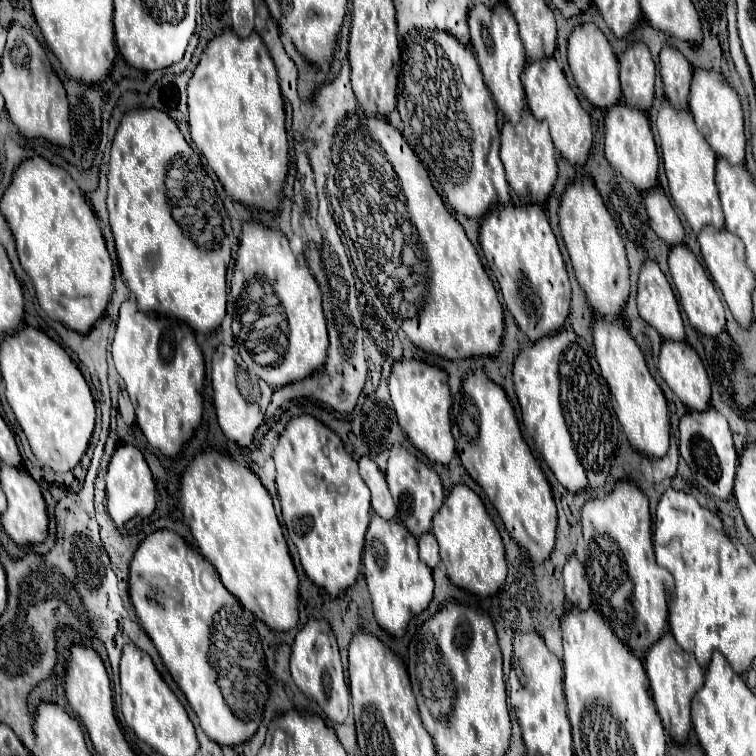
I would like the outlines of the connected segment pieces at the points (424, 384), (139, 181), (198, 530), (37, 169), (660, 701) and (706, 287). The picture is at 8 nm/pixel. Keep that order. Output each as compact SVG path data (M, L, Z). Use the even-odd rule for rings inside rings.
M399 360L393 364L389 376L389 392L399 426L407 434L411 444L431 462L447 466L455 456L455 438L449 418L451 392L447 384L447 374L437 366L427 366L421 360Z
M149 108L149 110L133 110L133 112L127 112L127 116L123 116L123 122L119 124L117 128L117 134L115 134L115 140L113 140L113 146L111 146L111 160L109 160L109 174L107 174L107 180L109 180L109 194L107 194L107 210L109 210L109 224L111 224L111 230L113 230L113 238L115 238L115 248L117 248L117 258L119 258L119 266L121 266L121 276L123 280L127 282L129 290L135 294L135 302L137 302L137 308L141 308L141 312L155 312L155 314L165 314L165 316L175 316L177 320L181 320L183 324L187 324L189 328L193 328L193 332L201 332L201 334L209 334L213 330L217 330L217 326L223 322L225 318L225 308L227 308L227 280L225 280L225 274L227 274L227 262L231 260L231 226L227 224L227 212L225 208L221 206L221 200L217 196L217 190L215 190L215 184L213 180L203 180L205 178L205 170L203 166L199 166L199 160L189 160L185 162L183 160L183 172L187 172L187 176L181 180L181 192L179 192L179 186L177 182L173 180L173 188L169 188L169 182L167 182L167 188L165 188L165 176L169 178L167 170L171 166L173 160L177 158L193 158L195 152L191 150L191 146L185 142L185 138L181 136L179 132L179 126L161 110L155 110L155 108ZM179 198L185 198L185 206L179 206L179 222L173 220L173 214L171 214L171 200L179 200ZM151 256L157 256L159 258L159 270L153 270L153 264L151 264Z
M205 450L195 456L181 478L181 506L201 554L213 564L225 588L243 604L243 608L253 612L253 616L267 624L271 630L295 628L299 620L299 580L271 496L261 480L247 466L237 464L228 454Z
M23 160L1 200L1 212L5 214L15 236L19 262L33 280L39 306L49 318L65 322L67 328L79 334L87 334L95 322L107 314L107 304L113 292L113 266L97 224L97 216L85 202L75 180L67 170L49 164L47 160Z
M665 632L661 636L661 640L657 640L657 644L653 644L653 648L647 650L645 672L647 672L649 684L651 684L651 694L655 698L657 712L663 720L665 730L669 732L669 736L675 742L685 744L689 738L689 730L691 730L691 714L689 714L691 698L703 684L703 668L697 664L693 654L689 654L679 647L673 640L671 632Z
M679 244L679 246L671 248L671 252L669 252L669 270L671 270L673 284L679 292L681 306L683 306L691 326L703 336L709 336L709 338L719 336L725 330L725 308L723 308L721 298L719 298L711 278L707 276L705 268L701 266L701 262L695 258L695 254L685 244Z

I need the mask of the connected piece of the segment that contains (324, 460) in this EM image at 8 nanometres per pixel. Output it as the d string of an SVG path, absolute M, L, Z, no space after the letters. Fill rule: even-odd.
M311 414L295 416L273 452L277 492L289 538L297 546L307 578L337 596L355 584L361 568L371 494L357 472L357 462L345 452L339 436Z

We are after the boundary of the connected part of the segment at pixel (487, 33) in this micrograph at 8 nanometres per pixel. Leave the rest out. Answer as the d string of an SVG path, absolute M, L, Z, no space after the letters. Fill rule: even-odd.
M499 2L495 8L487 8L481 4L473 6L469 12L469 30L473 52L477 54L479 68L497 108L501 110L505 120L519 120L521 112L525 110L525 92L521 84L521 74L525 68L525 50L521 38L517 36L517 22L513 20L513 14L503 2Z

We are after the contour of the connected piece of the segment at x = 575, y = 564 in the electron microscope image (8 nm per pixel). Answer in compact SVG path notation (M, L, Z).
M571 556L563 568L563 586L565 586L565 596L567 600L579 608L587 610L591 608L591 590L589 590L589 580L585 576L583 564Z

